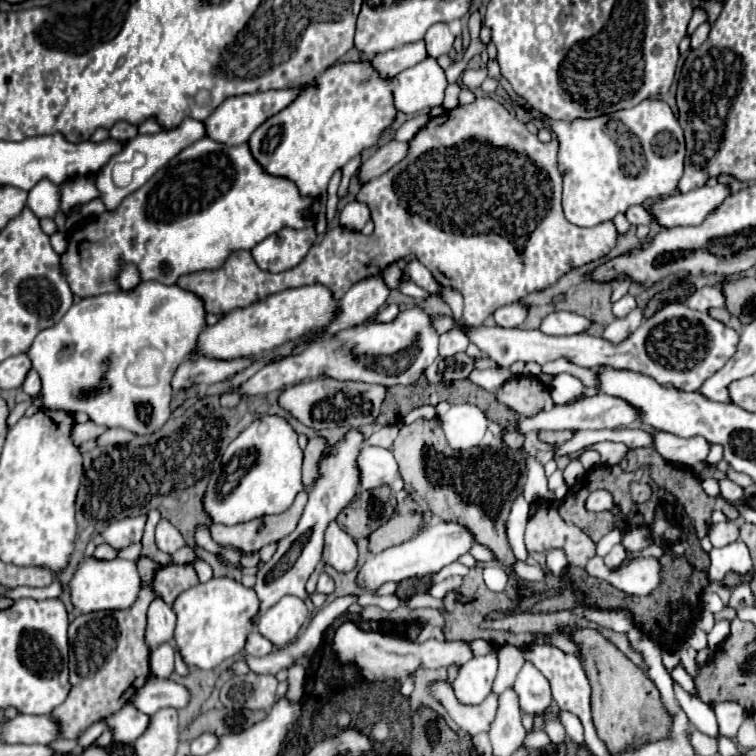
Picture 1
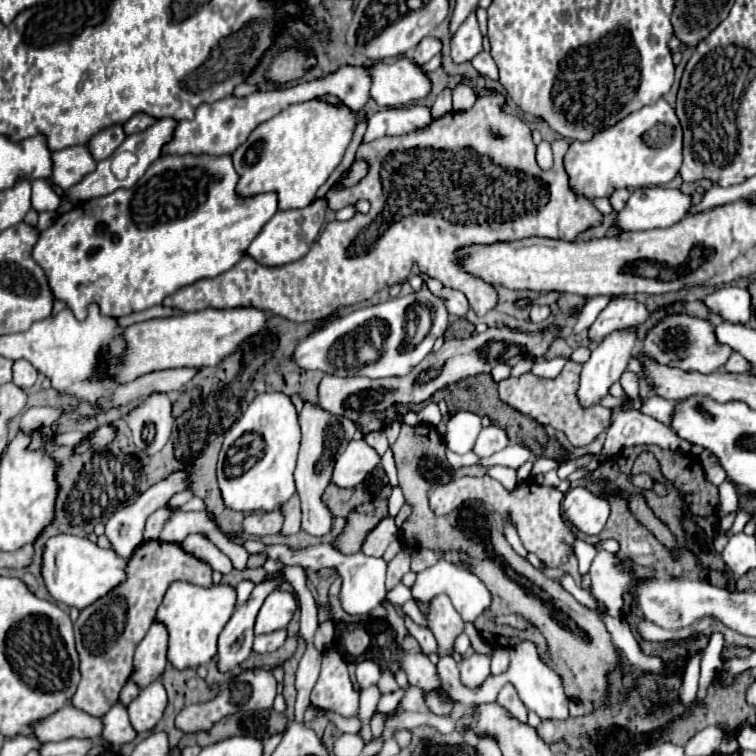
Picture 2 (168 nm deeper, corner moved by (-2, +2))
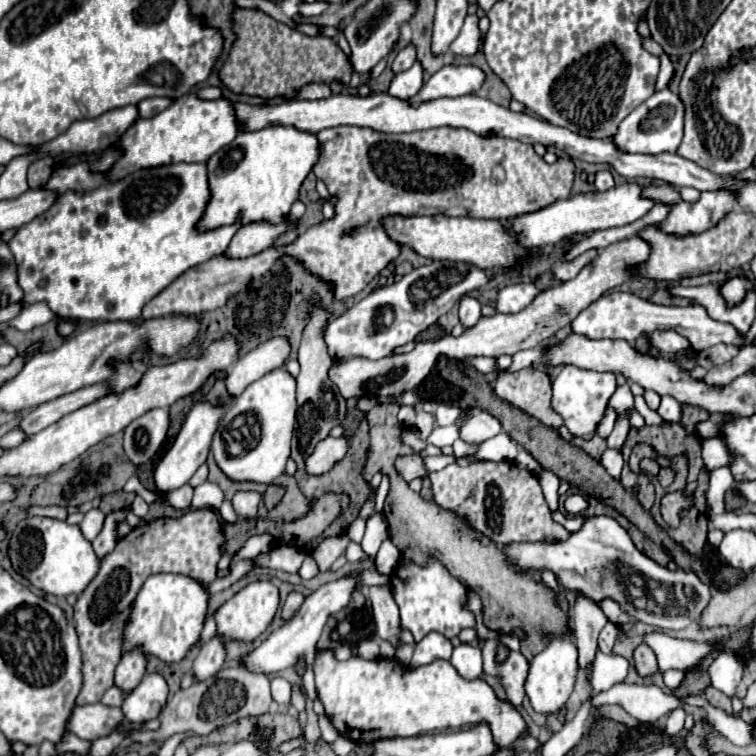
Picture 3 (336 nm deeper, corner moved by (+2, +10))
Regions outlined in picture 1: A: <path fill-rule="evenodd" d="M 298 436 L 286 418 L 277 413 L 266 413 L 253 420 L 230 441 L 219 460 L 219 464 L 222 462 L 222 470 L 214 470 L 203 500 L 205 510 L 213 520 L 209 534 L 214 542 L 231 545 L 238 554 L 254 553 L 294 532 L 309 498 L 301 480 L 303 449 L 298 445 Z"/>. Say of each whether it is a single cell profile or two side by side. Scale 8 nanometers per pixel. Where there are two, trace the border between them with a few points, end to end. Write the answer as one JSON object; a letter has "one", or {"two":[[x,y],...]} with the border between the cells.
{"A":{"two":[[305,489],[294,497],[288,508],[278,513],[262,515],[231,525],[213,523]]}}

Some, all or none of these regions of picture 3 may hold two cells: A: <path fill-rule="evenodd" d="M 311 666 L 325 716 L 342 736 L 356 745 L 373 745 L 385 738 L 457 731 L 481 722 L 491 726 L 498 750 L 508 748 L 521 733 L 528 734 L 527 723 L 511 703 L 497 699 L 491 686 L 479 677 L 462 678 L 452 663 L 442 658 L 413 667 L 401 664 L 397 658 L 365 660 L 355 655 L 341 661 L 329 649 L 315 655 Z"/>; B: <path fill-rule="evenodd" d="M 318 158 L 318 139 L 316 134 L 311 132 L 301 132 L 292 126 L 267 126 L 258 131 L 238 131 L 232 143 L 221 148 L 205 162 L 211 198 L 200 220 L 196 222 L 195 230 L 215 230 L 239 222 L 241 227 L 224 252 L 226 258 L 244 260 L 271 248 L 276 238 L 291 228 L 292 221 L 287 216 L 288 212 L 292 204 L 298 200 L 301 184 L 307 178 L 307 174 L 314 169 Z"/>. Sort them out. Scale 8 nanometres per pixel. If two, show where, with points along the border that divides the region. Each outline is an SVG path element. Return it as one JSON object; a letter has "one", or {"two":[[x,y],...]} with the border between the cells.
{"A":"one","B":{"two":[[287,217],[284,217],[277,223],[263,220],[241,226]]}}

